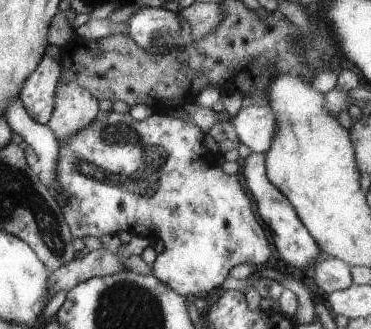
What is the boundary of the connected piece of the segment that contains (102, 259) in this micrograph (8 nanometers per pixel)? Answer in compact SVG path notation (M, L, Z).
M100 248L98 250L90 251L83 258L72 259L69 263L62 265L59 269L50 272L50 299L55 295L56 292L63 290L66 293L75 287L78 283L82 281L91 279L95 276L112 276L113 274L118 274L126 269L126 265L123 261L110 251L107 251L105 248Z

